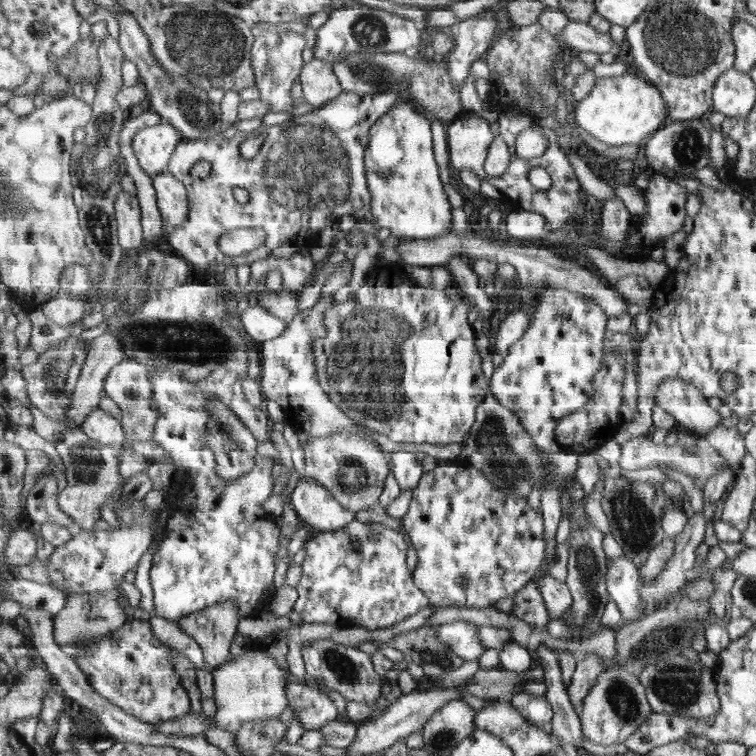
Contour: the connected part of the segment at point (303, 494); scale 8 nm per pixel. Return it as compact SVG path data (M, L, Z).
M303 474L290 502L302 523L313 527L316 532L341 530L355 518L355 512L346 509L327 487Z

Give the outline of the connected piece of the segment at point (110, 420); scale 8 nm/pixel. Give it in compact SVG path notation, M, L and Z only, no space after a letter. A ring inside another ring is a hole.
M101 407L87 416L82 429L90 437L98 440L99 445L121 448L126 442L126 432L121 420Z

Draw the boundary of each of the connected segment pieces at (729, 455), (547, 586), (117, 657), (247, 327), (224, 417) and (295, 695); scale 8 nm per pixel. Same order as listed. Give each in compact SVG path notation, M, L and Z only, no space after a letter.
M719 425L715 431L705 436L709 444L713 445L720 455L727 460L729 468L736 474L742 469L742 462L748 450L746 449L746 435L739 432L739 428Z
M545 574L539 580L541 595L547 603L550 620L562 620L565 612L574 604L573 593L566 582L561 582L551 574Z
M132 619L105 639L74 645L85 649L82 656L75 657L75 662L87 673L91 686L132 716L159 725L191 714L189 692L181 684L181 676L175 673L173 662L173 657L185 656L157 640L149 622Z
M251 303L241 314L244 330L257 346L277 338L288 327L288 322L269 312L267 308Z
M211 398L211 405L208 406L211 410L213 418L208 424L208 431L204 434L206 445L209 445L216 452L217 472L220 477L223 477L227 482L239 479L243 475L249 474L256 467L257 444L255 433L251 428L239 418L237 414L233 414L229 410L228 405L223 406L221 399Z
M293 675L288 676L287 698L303 726L304 733L318 730L338 719L337 706L327 692L318 690L312 683L303 685Z

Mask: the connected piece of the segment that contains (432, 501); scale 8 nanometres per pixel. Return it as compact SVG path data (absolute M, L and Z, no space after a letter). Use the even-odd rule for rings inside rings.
M438 463L434 469L427 471L421 477L419 486L412 493L413 498L411 499L409 512L401 521L409 540L416 549L417 564L414 569L415 582L419 589L424 590L425 594L428 594L431 604L439 607L456 605L457 607L474 607L475 609L494 607L503 598L514 600L517 593L523 591L541 571L548 551L548 540L546 539L546 526L542 507L540 506L535 510L527 505L529 502L527 502L527 499L523 499L522 496L503 492L496 484L493 484L493 481L488 479L480 468L474 467L471 464L464 467Z

